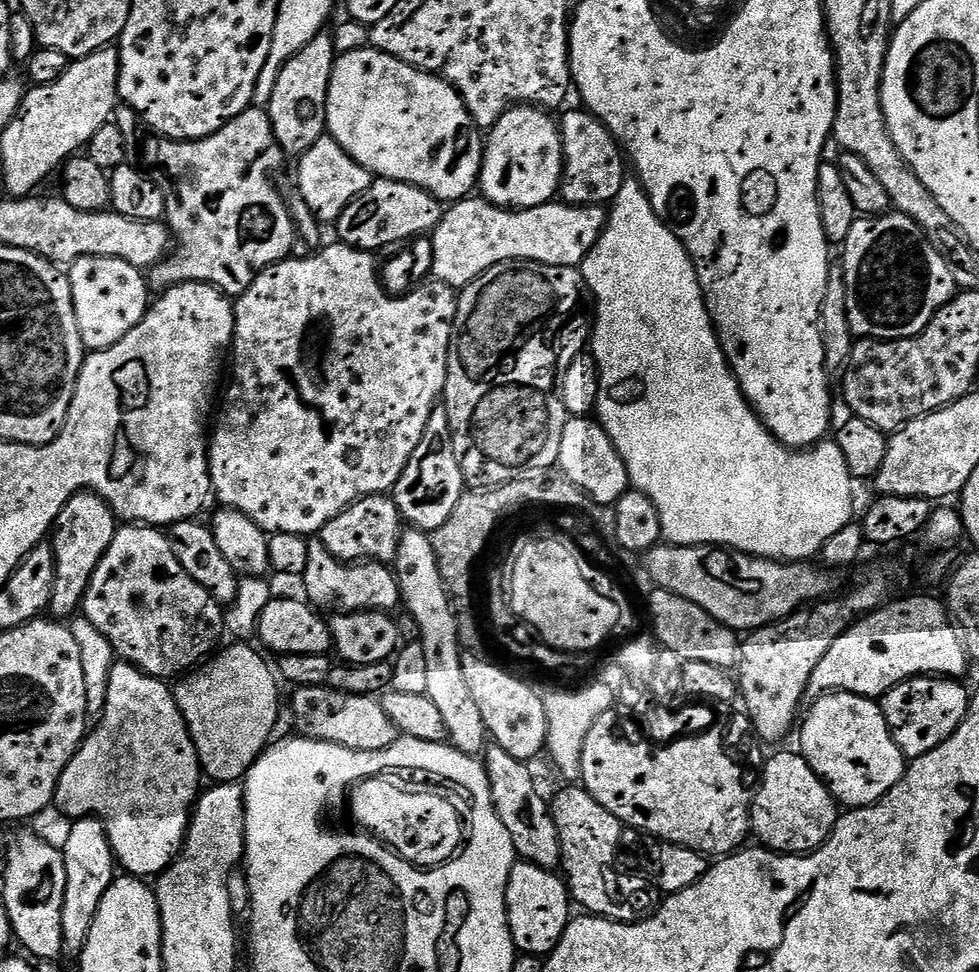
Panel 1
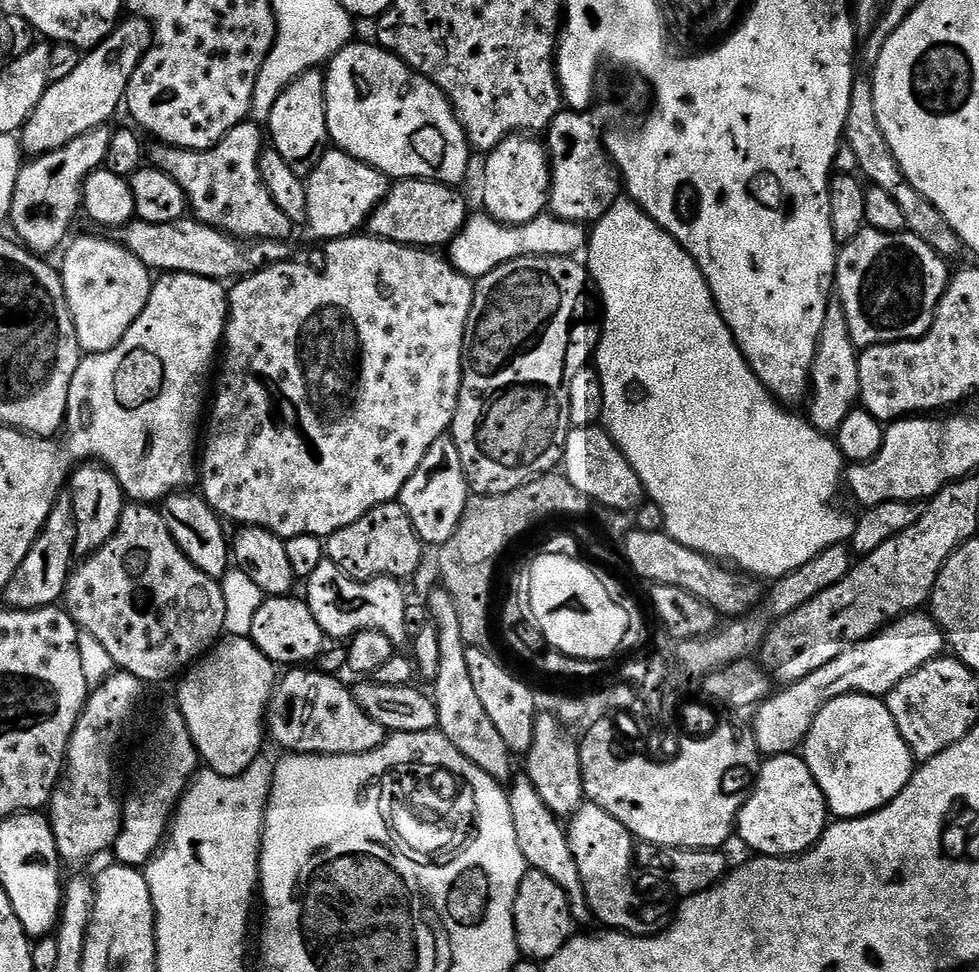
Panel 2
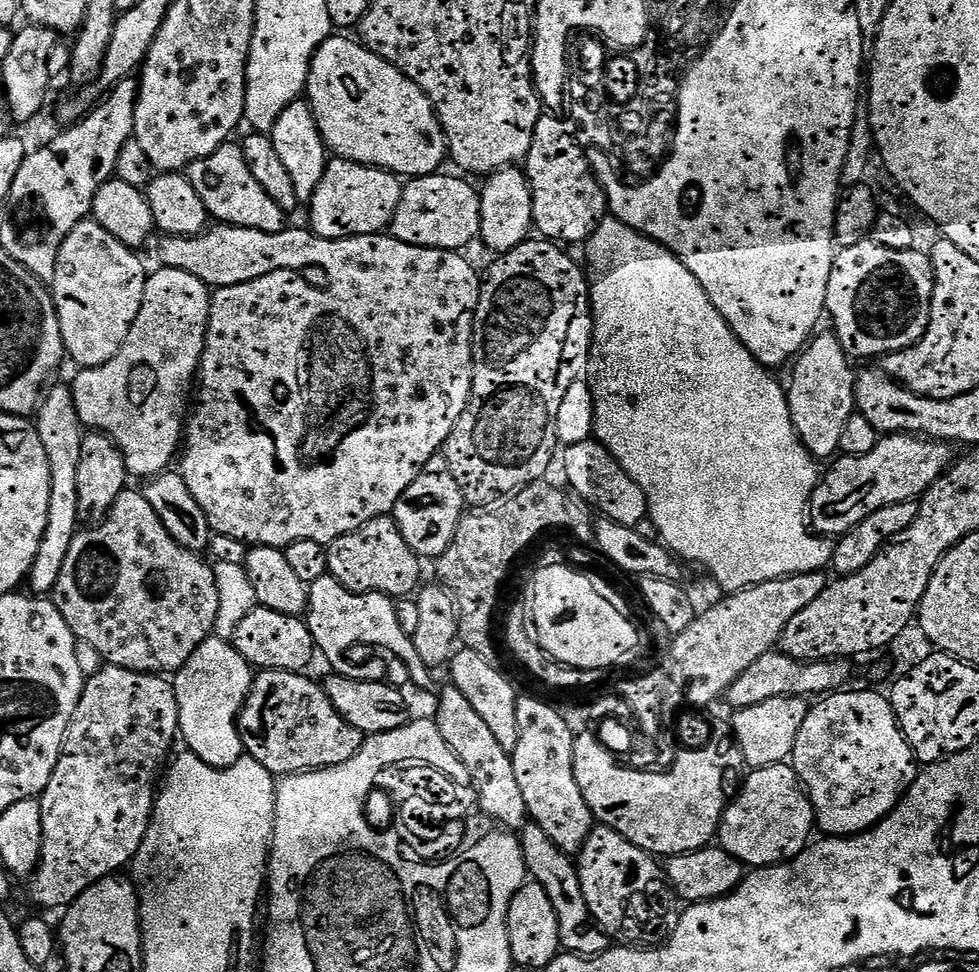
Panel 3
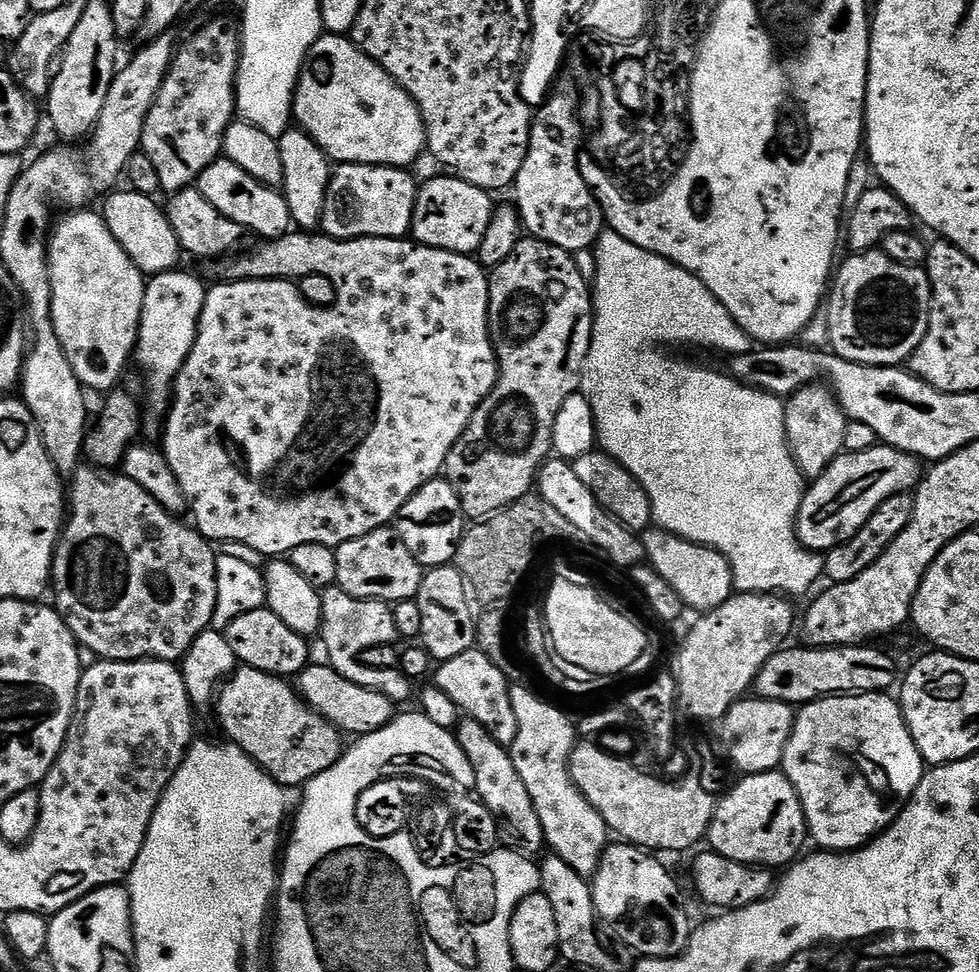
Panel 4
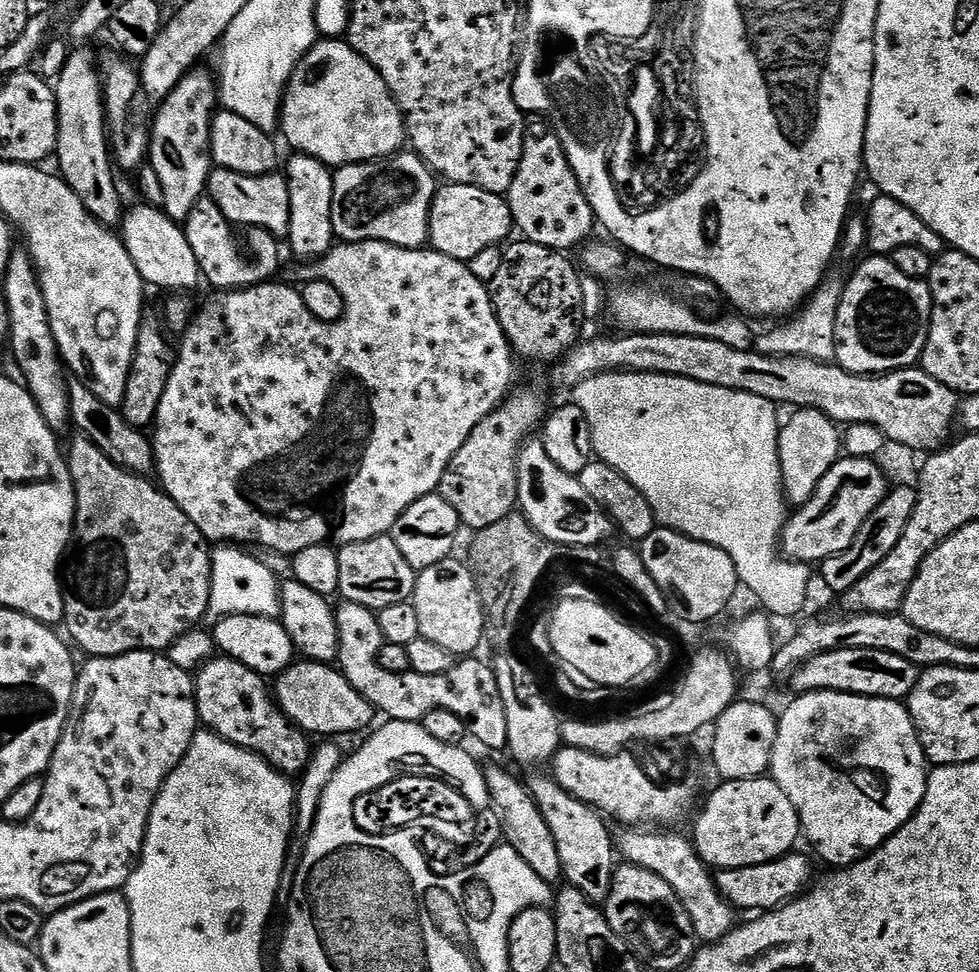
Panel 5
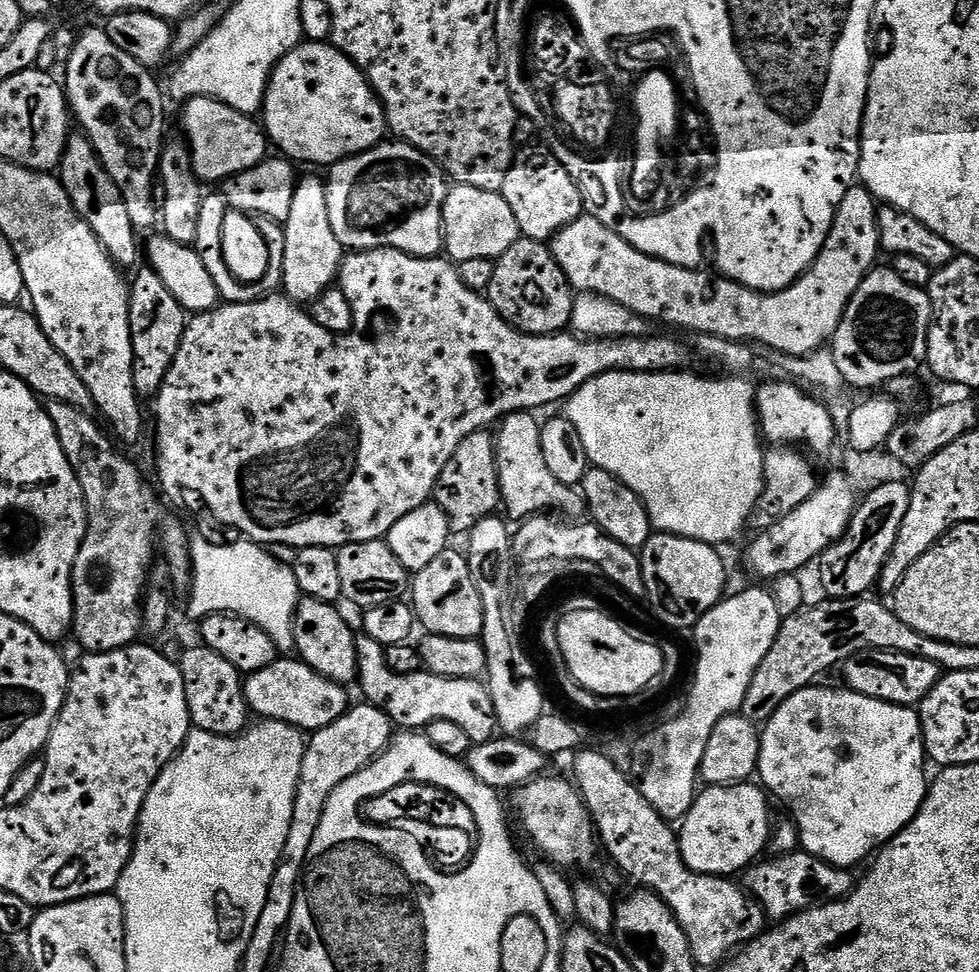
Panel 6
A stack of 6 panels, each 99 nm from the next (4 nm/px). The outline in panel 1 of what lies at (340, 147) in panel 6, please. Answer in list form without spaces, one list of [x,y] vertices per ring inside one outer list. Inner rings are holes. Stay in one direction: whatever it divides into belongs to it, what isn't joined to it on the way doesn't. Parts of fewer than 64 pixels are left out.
[[[365,46],[365,48],[356,48],[353,52],[337,55],[336,65],[330,78],[330,90],[326,98],[326,118],[328,119],[327,135],[333,136],[354,158],[359,162],[367,172],[371,172],[373,177],[381,180],[397,180],[403,184],[413,184],[416,188],[423,188],[425,192],[432,193],[437,200],[441,202],[455,202],[465,199],[469,195],[471,188],[477,187],[480,178],[480,168],[484,164],[484,146],[485,137],[481,129],[477,128],[476,123],[472,121],[472,115],[468,112],[468,106],[458,94],[454,85],[449,84],[443,76],[438,76],[434,72],[423,72],[420,68],[410,66],[398,58],[394,58],[385,52],[379,52],[377,48]]]

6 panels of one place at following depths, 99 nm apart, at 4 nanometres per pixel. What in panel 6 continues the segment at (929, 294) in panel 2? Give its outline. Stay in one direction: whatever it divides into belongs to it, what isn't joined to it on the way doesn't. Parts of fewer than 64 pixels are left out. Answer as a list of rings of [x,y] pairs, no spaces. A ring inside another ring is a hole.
[[[877,266],[873,268],[870,274],[866,274],[866,278],[862,282],[862,286],[858,286],[858,290],[854,294],[854,298],[850,298],[850,302],[846,306],[846,310],[842,314],[842,322],[838,326],[838,330],[834,333],[830,341],[830,349],[834,356],[835,362],[838,364],[838,368],[842,372],[842,378],[848,386],[853,388],[872,388],[868,390],[876,390],[879,386],[886,386],[894,378],[899,376],[906,376],[915,373],[916,367],[923,365],[928,358],[928,331],[930,330],[930,322],[932,321],[932,303],[928,297],[927,291],[923,288],[915,288],[910,286],[907,282],[902,282],[902,278],[898,278],[896,273],[891,266]]]

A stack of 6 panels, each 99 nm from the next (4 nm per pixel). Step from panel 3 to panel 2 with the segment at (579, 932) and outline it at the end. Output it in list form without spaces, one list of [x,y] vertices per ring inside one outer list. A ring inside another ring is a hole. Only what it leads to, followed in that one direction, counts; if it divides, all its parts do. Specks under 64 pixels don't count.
[[[528,775],[518,776],[511,781],[512,789],[506,793],[508,818],[514,826],[514,834],[518,834],[518,846],[526,858],[529,869],[546,874],[546,878],[550,878],[563,890],[568,899],[568,909],[572,912],[573,921],[577,925],[584,924],[587,920],[591,921],[592,909],[588,907],[584,883],[578,874],[578,862],[574,862],[574,854],[568,845],[565,825],[542,802]]]

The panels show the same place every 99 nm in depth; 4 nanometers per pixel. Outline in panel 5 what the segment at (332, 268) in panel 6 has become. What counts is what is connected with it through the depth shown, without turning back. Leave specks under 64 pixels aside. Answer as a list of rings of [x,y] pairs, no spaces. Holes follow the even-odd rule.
[[[289,155],[288,190],[290,192],[290,226],[288,227],[287,243],[292,243],[292,252],[309,262],[328,255],[334,247],[332,231],[332,199],[334,198],[334,172],[328,165],[318,162],[318,158]]]

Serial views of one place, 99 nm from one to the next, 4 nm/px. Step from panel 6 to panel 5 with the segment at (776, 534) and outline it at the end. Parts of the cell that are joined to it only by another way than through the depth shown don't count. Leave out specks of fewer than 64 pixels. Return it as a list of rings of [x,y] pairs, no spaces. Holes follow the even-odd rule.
[[[840,458],[836,465],[818,482],[818,490],[787,517],[780,538],[780,548],[787,559],[798,564],[819,565],[834,554],[842,554],[854,542],[862,522],[884,501],[886,479],[875,459]]]

